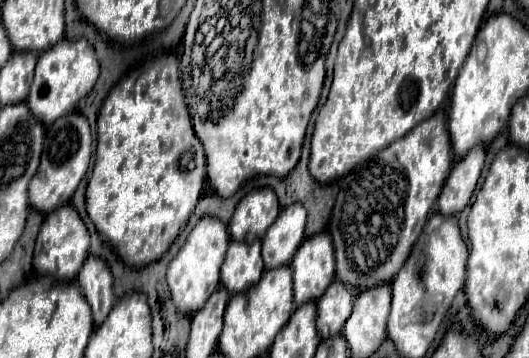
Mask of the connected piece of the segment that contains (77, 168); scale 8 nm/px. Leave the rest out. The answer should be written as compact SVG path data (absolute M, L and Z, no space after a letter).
M81 112L61 116L51 126L47 126L41 164L35 178L29 184L31 206L47 214L55 210L59 204L69 204L73 192L77 190L81 178L89 168L89 162L91 162L91 130L87 118Z

